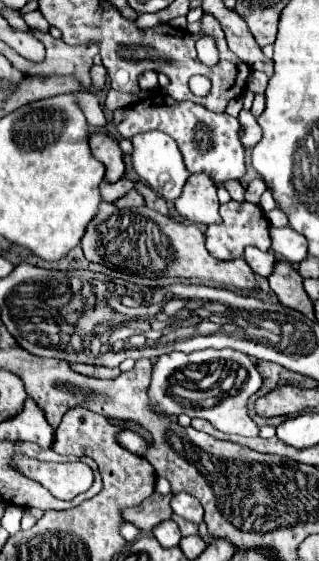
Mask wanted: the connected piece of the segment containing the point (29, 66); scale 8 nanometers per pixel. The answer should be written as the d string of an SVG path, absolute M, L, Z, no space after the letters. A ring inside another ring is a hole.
M36 33L36 37L46 47L46 59L42 63L32 63L16 53L18 71L24 75L70 75L80 79L84 89L90 89L90 67L94 55L99 52L96 43L72 47L60 39L54 39L50 33Z

